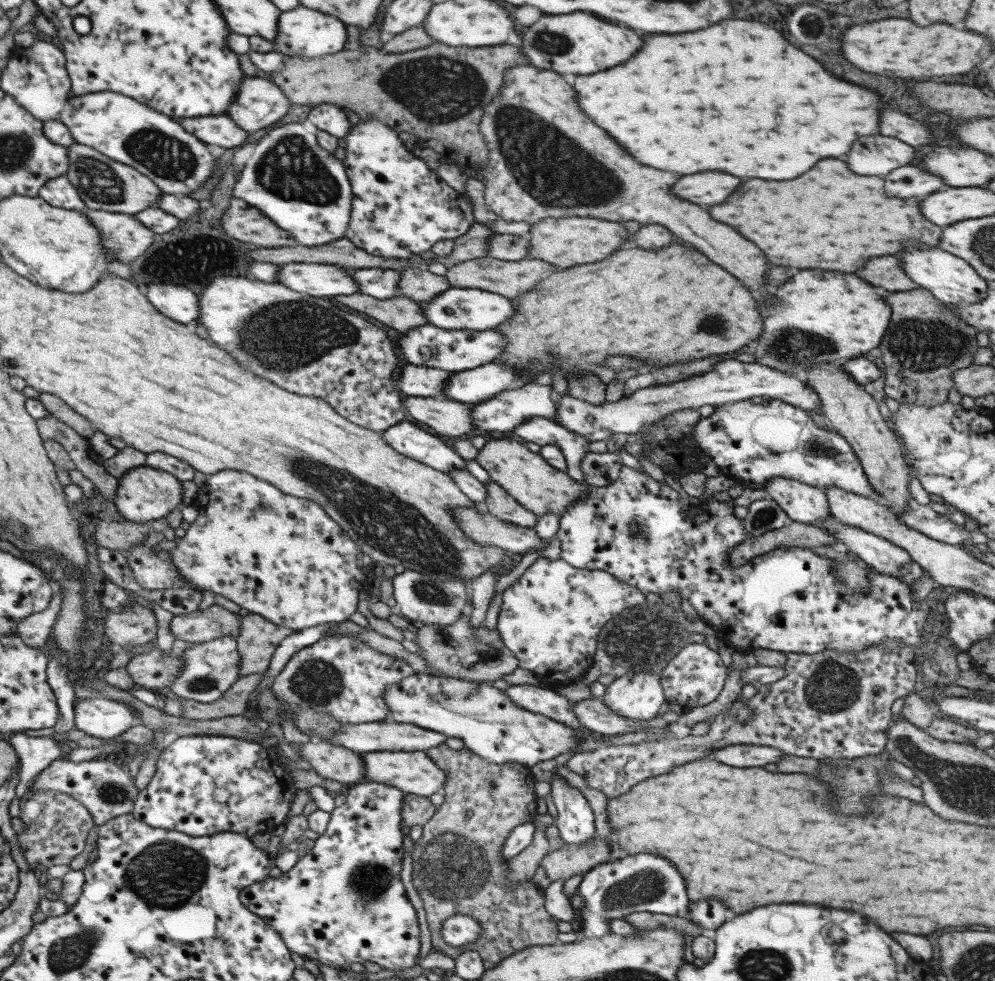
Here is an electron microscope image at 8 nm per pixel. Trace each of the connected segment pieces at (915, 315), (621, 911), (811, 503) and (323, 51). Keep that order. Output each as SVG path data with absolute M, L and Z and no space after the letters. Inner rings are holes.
M925 288L912 289L910 292L886 292L884 300L888 300L892 308L892 324L884 340L877 346L880 354L869 354L884 369L885 396L890 396L900 402L924 404L927 406L947 402L948 392L952 390L951 376L960 369L970 366L975 352L978 352L976 334L978 330L966 324L960 317L954 315L929 290Z
M636 854L626 858L612 859L604 864L598 864L592 870L584 873L577 893L583 901L582 907L576 910L580 922L576 927L581 927L585 938L602 938L609 930L609 920L627 917L634 912L651 912L652 914L665 914L689 918L688 896L686 896L686 884L680 876L680 872L664 858L654 854Z
M768 479L763 490L774 499L792 521L814 525L831 515L824 490L794 479Z
M302 5L297 6L292 10L280 13L275 51L284 54L286 60L290 57L319 58L341 52L347 41L346 27L347 25L335 16Z

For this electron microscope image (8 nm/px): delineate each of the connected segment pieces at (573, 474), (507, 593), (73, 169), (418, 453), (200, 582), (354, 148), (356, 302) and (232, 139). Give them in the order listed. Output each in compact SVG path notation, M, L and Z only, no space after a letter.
M535 416L517 424L509 436L515 436L521 442L534 442L541 447L546 445L557 446L563 453L567 462L567 470L570 478L576 479L578 483L586 483L581 471L582 457L590 452L588 445L590 440L583 435L570 432L562 424L556 421Z
M539 558L526 569L522 579L516 580L502 593L496 631L505 642L506 649L512 651L518 659L519 668L531 670L541 679L550 676L551 684L567 688L571 682L579 680L586 670L591 669L601 628L610 619L618 618L622 611L646 602L645 596L638 588L620 582L609 572L574 568L560 558Z
M75 142L67 149L69 163L65 176L79 192L80 200L84 201L88 209L136 216L140 211L155 206L155 202L162 194L150 178L144 177L131 166L109 159L92 147Z
M404 420L380 433L396 452L440 472L449 474L452 469L466 469L466 459L419 424Z
M223 470L216 474L209 475L207 481L199 487L195 501L191 504L198 510L198 518L190 525L186 531L184 538L178 539L178 544L171 551L172 563L179 572L180 577L188 583L192 583L192 587L197 591L213 592L228 600L235 602L241 608L246 608L251 613L263 616L274 624L290 628L293 631L304 630L304 628L312 628L326 622L343 622L349 620L350 616L356 612L358 606L360 592L366 590L367 587L374 582L374 563L360 548L352 542L348 534L336 524L328 513L311 500L301 499L280 492L276 486L268 484L268 481L260 480L247 472L238 472L237 470Z
M368 117L361 120L358 125L351 125L345 139L346 158L343 163L353 192L351 219L345 237L358 248L363 248L374 256L412 259L426 250L431 250L438 241L456 240L466 234L476 222L472 215L472 203L467 195L447 186L423 159L406 149L398 137L398 132L384 124L382 120Z
M358 291L351 295L337 296L335 299L340 304L364 313L402 333L428 323L428 319L421 311L421 303L404 295L379 299Z
M206 116L178 120L186 132L192 133L204 144L217 144L224 148L234 148L245 144L249 131L236 126L228 116Z

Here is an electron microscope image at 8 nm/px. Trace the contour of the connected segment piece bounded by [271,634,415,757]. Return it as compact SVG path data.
M326 636L316 643L302 648L290 657L289 662L275 677L271 684L277 696L277 716L281 718L285 740L300 757L301 744L311 742L294 726L293 716L302 710L302 706L310 705L317 714L330 715L342 724L360 724L382 722L390 719L383 692L391 684L413 675L414 669L398 657L380 653L372 646L359 640L358 636Z

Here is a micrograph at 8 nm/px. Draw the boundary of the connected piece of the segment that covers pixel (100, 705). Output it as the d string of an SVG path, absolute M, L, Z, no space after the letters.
M117 698L75 699L75 728L96 736L110 739L141 724L135 710Z

